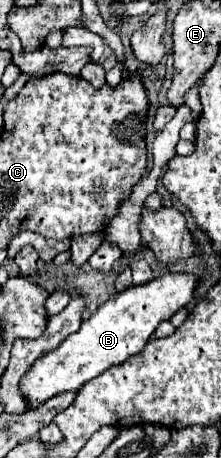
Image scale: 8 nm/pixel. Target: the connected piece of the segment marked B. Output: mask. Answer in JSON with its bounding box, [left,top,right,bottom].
[21,272,199,408]

